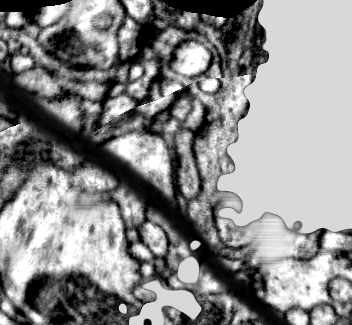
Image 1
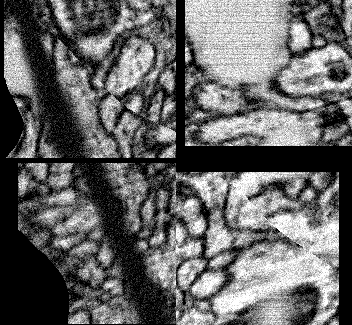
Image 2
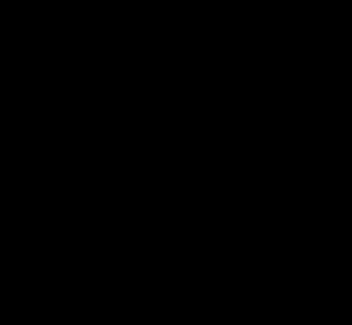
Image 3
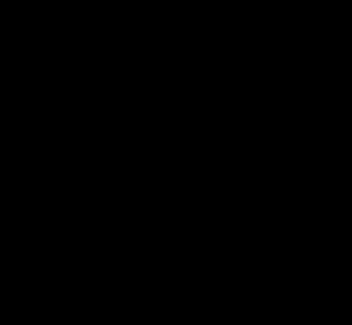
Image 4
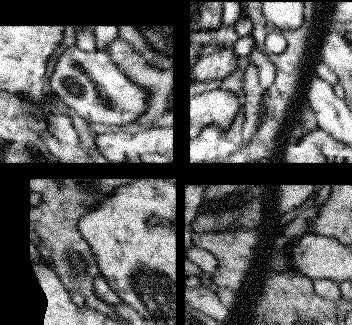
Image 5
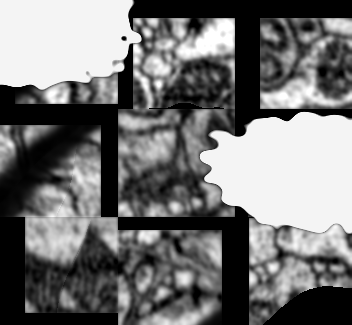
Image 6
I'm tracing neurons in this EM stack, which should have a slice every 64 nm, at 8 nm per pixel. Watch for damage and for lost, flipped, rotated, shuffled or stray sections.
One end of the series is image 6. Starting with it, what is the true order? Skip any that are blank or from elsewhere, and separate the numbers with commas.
6, 1, 5, 2

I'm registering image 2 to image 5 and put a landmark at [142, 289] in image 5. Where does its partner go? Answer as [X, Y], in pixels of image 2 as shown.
[313, 302]

